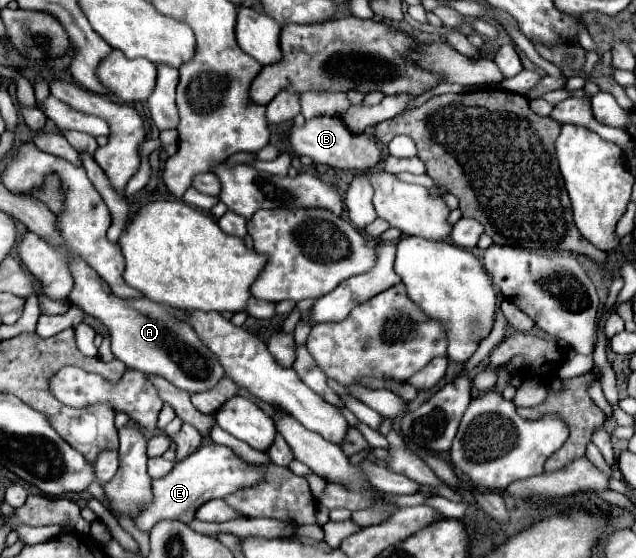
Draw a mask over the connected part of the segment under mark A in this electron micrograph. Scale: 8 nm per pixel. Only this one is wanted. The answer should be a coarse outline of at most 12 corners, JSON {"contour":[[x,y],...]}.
{"contour":[[70,257],[70,303],[110,331],[128,369],[188,393],[222,365],[186,321],[146,297],[116,297]]}

